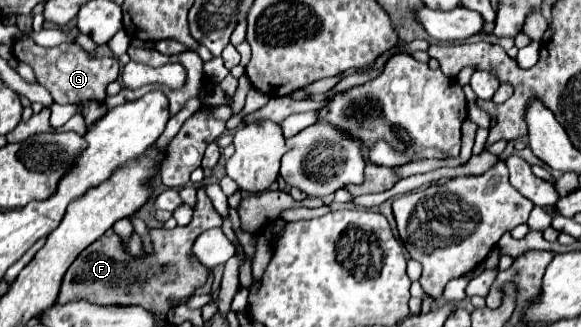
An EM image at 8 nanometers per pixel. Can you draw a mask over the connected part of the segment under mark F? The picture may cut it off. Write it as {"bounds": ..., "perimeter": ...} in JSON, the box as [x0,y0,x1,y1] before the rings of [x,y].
{"bounds":[58,189,224,311],"perimeter":[[[198,189],[194,215],[186,227],[174,227],[172,231],[148,231],[154,247],[152,253],[144,251],[142,257],[134,257],[126,245],[122,245],[118,235],[104,235],[102,239],[94,241],[66,271],[58,303],[64,305],[70,301],[90,301],[100,305],[140,305],[150,311],[170,311],[172,301],[194,295],[194,291],[206,283],[210,269],[192,255],[192,245],[198,239],[198,233],[204,233],[212,227],[222,227],[222,223],[224,217],[214,209],[210,197],[204,193],[204,189]]]}

